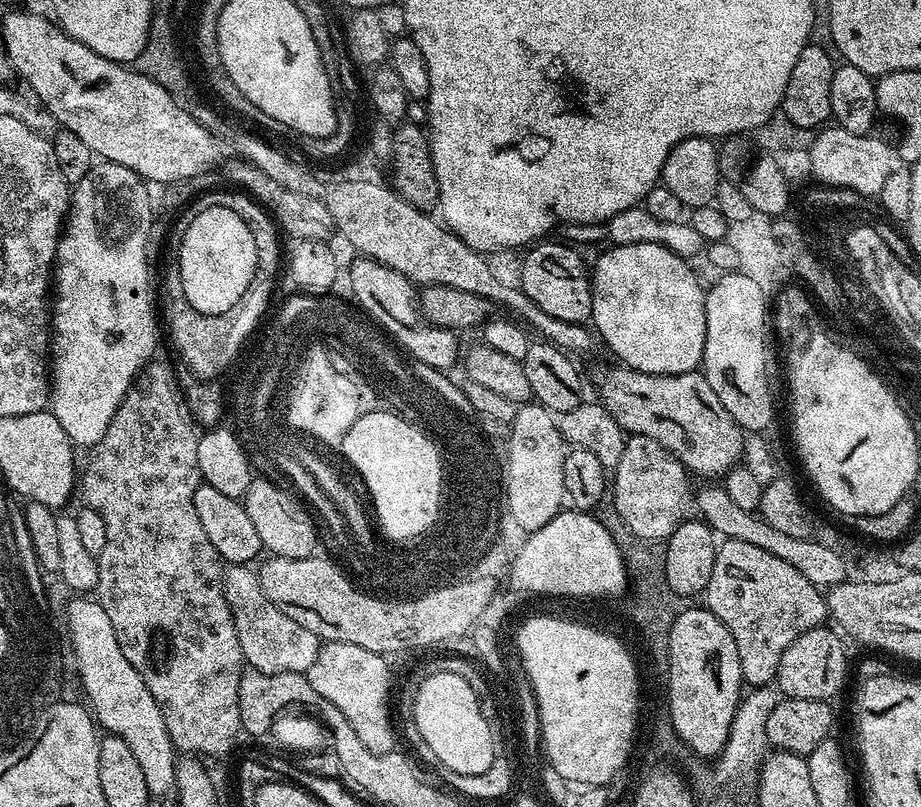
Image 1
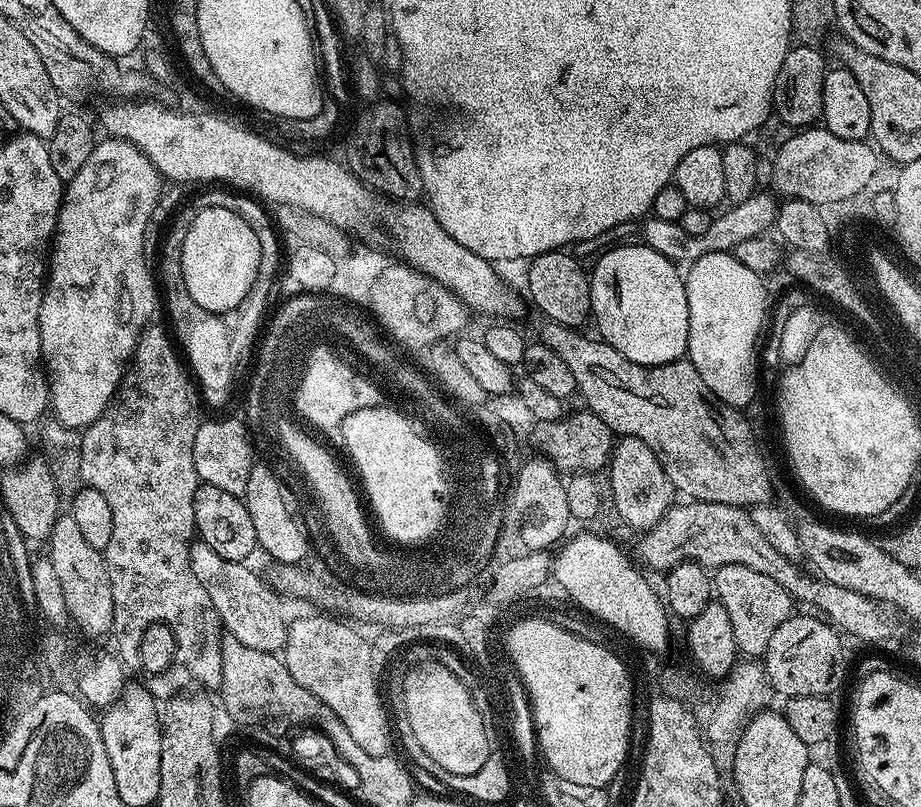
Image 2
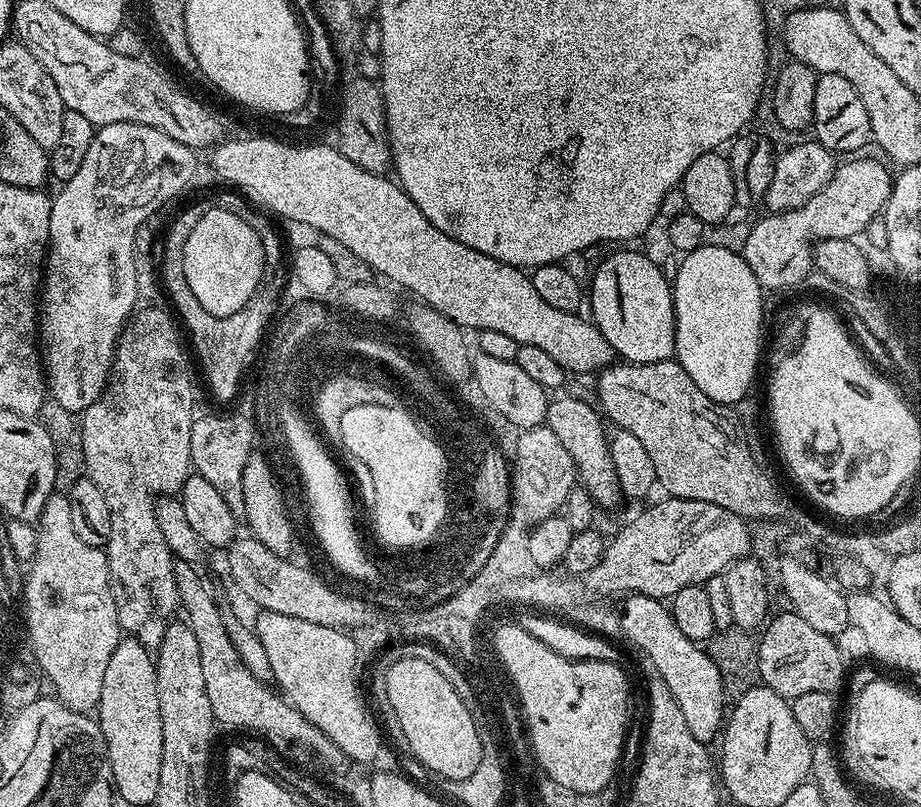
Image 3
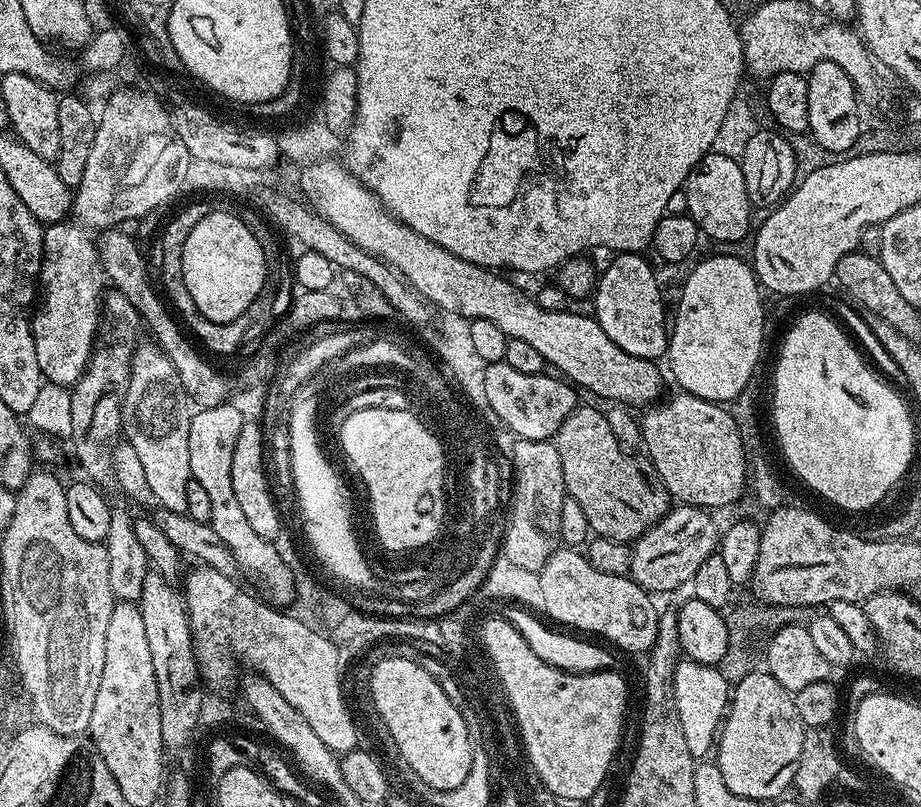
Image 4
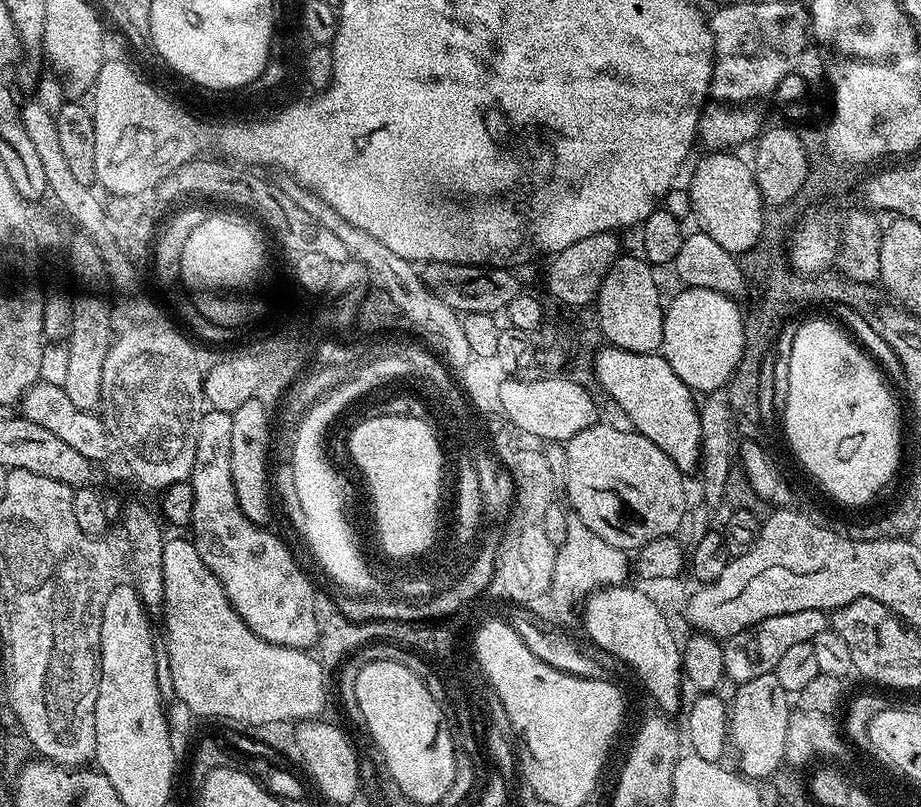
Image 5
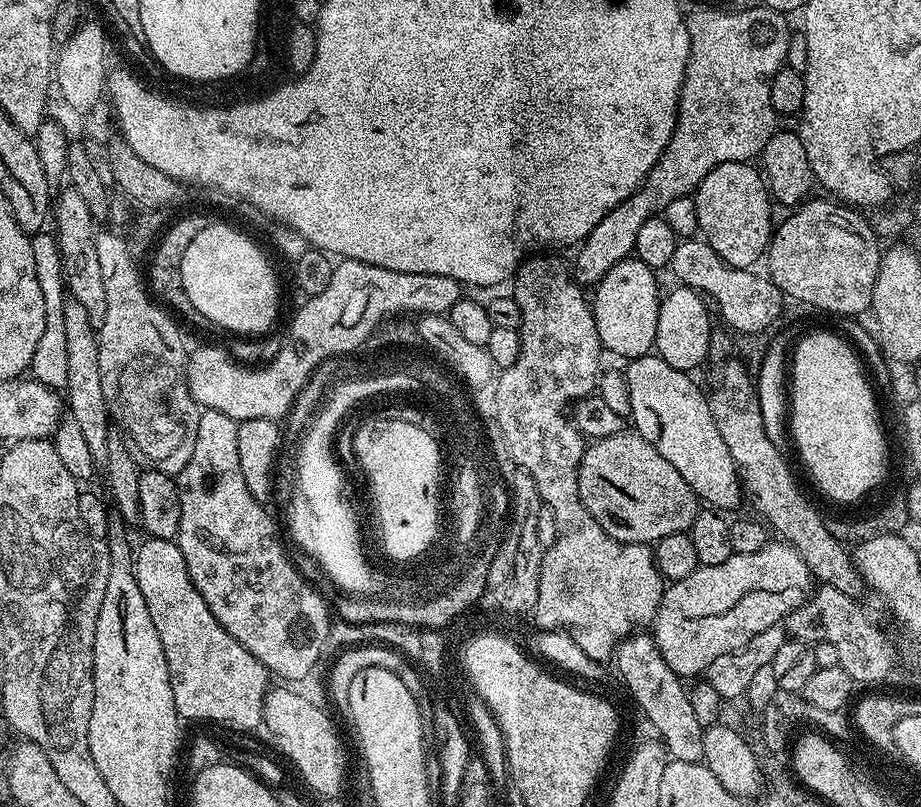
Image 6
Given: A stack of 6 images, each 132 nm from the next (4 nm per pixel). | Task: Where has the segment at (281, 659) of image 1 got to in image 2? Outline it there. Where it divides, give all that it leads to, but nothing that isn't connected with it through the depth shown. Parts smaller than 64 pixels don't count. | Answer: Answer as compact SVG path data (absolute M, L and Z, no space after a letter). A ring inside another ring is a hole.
M203 542L193 543L190 550L190 566L194 570L194 578L198 578L198 582L202 582L202 587L205 588L206 595L210 597L210 602L214 602L214 610L218 610L220 623L227 635L238 638L238 642L243 642L253 650L279 653L283 649L284 643L288 640L290 620L289 617L284 617L285 601L281 599L276 589L265 577L263 580L254 569L247 568L249 566L247 563L227 560L214 554L214 550L210 550L210 546L206 546Z

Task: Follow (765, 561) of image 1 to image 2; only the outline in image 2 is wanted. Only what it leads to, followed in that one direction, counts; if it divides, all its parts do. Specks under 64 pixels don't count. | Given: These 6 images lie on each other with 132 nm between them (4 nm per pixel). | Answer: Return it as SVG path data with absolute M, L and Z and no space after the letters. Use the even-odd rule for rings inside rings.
M722 566L714 572L714 596L721 606L730 614L730 626L734 630L734 642L737 653L744 658L763 657L764 651L770 646L770 638L774 638L774 630L782 626L794 614L794 601L774 578L766 578L766 574L758 574L758 570L750 570L750 566Z

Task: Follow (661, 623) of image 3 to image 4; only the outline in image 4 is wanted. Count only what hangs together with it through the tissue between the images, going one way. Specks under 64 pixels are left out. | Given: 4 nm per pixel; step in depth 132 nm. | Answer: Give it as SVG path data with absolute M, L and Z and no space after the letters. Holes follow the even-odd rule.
M684 658L676 665L674 674L674 698L678 710L678 722L686 738L686 747L693 758L704 758L713 751L718 733L730 703L730 685L722 678L719 667L711 664L699 664Z

